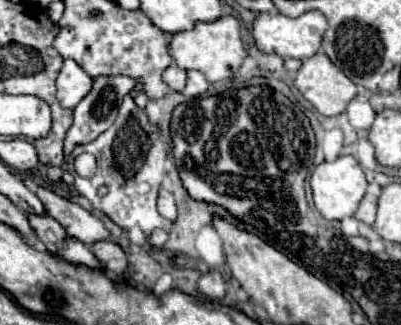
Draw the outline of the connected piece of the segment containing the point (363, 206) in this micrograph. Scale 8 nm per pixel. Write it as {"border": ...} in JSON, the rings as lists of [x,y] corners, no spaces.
{"border":[[[372,191],[366,193],[366,197],[362,199],[362,203],[360,203],[358,211],[356,211],[356,219],[372,225],[374,217],[376,217],[376,199],[378,199],[376,193],[372,193]]]}

